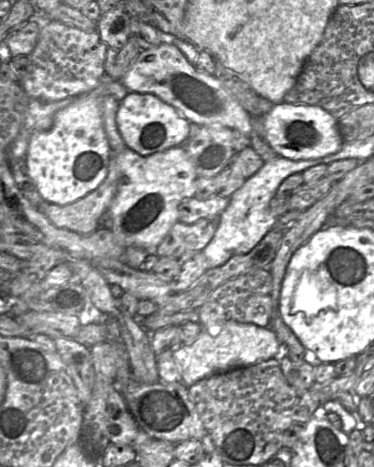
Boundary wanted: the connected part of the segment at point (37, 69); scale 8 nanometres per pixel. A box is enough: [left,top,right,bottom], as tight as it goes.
[19,21,107,102]

